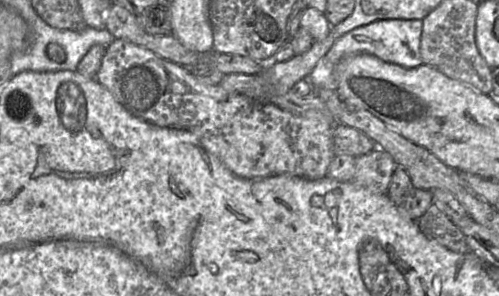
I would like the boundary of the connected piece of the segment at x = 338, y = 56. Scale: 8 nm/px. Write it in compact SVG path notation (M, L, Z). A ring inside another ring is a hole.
M385 19L357 27L340 36L304 79L308 79L314 89L336 90L338 87L335 77L337 64L346 56L361 53L374 55L385 62L398 64L405 68L417 67L424 63L420 53L422 25L423 20L420 19Z

